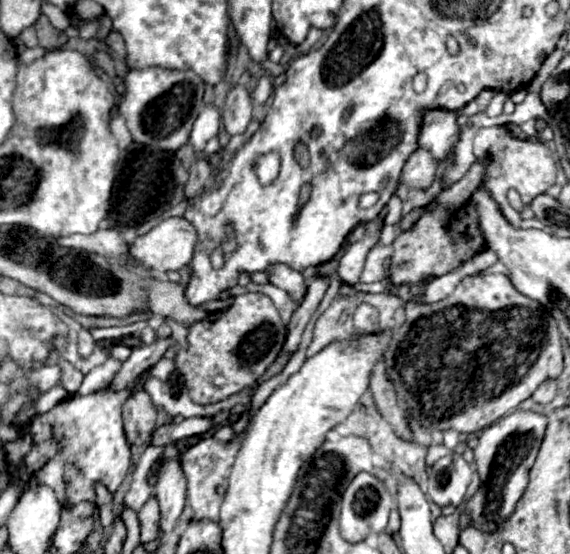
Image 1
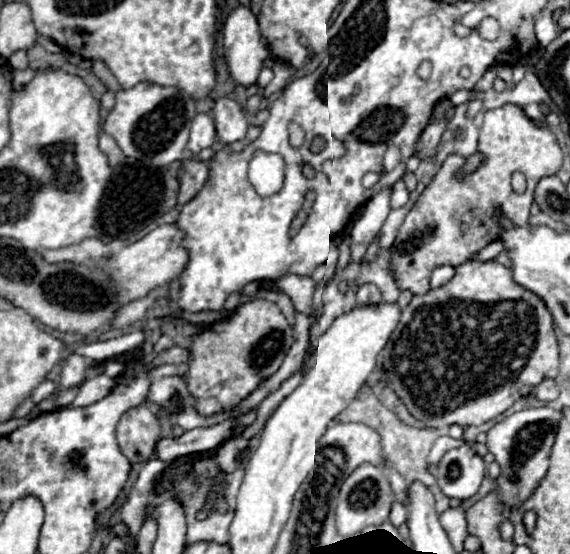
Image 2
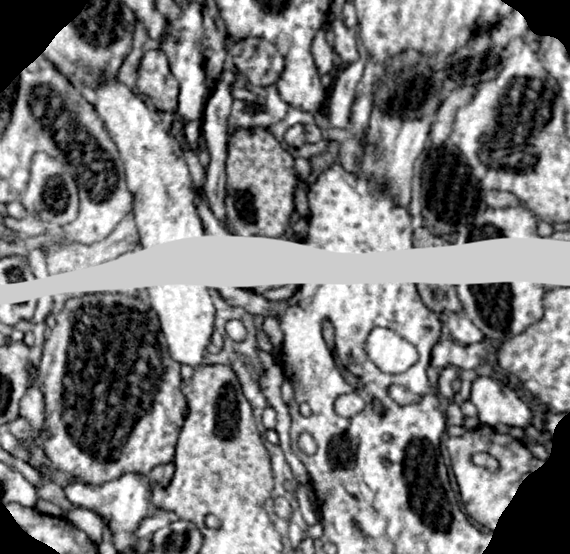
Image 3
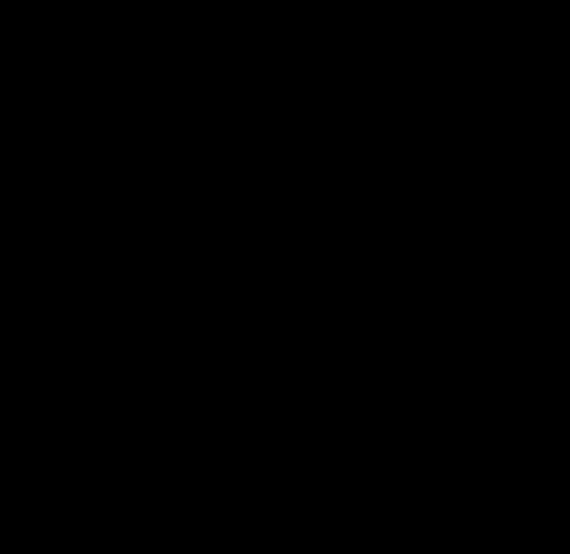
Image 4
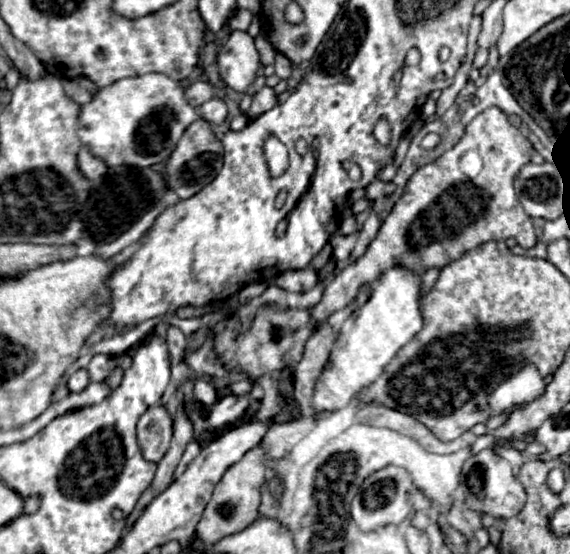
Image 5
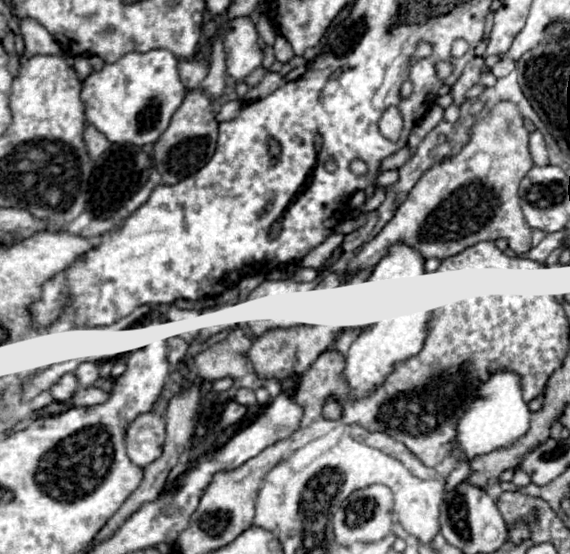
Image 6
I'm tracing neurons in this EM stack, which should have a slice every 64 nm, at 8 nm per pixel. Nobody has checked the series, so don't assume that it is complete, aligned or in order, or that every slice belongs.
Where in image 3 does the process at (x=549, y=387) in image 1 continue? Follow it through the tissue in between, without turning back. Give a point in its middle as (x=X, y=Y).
(x=20, y=427)

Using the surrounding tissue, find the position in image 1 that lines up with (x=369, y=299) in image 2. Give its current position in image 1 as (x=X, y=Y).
(x=366, y=318)

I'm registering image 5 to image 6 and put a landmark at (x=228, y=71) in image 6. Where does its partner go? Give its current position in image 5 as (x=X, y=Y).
(x=230, y=90)

